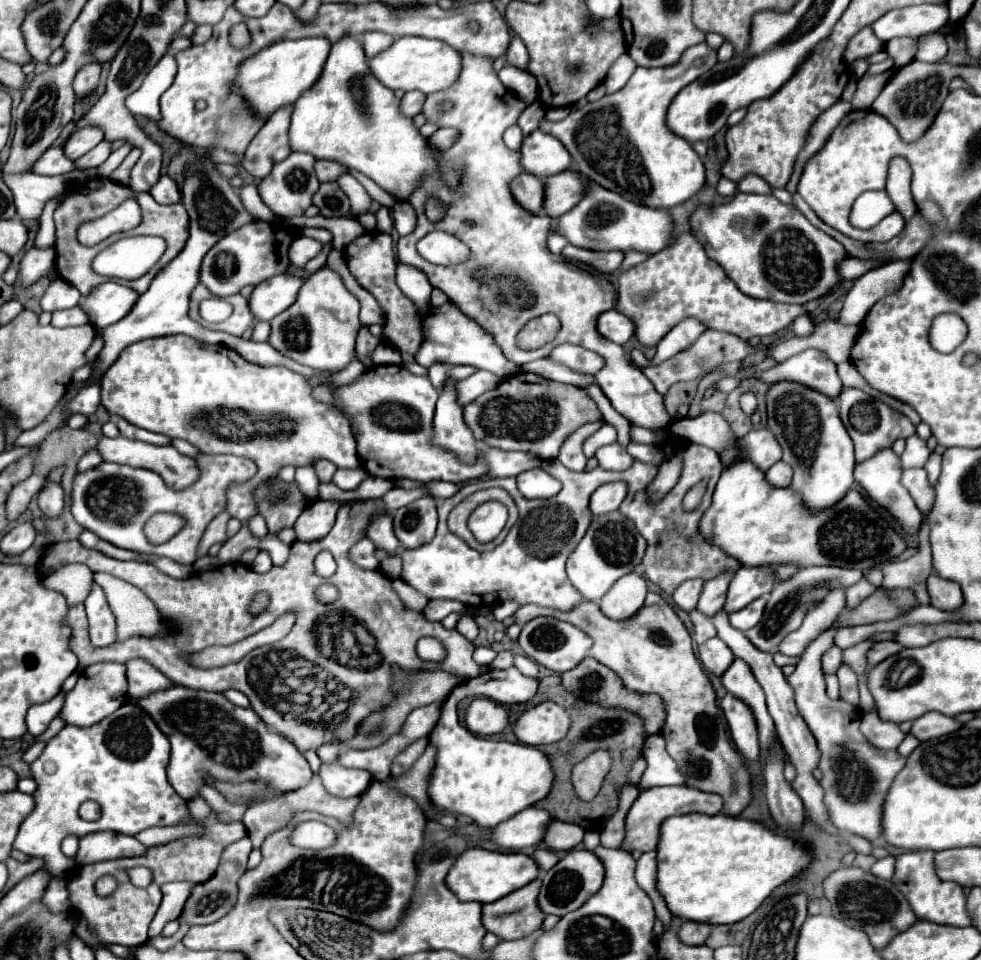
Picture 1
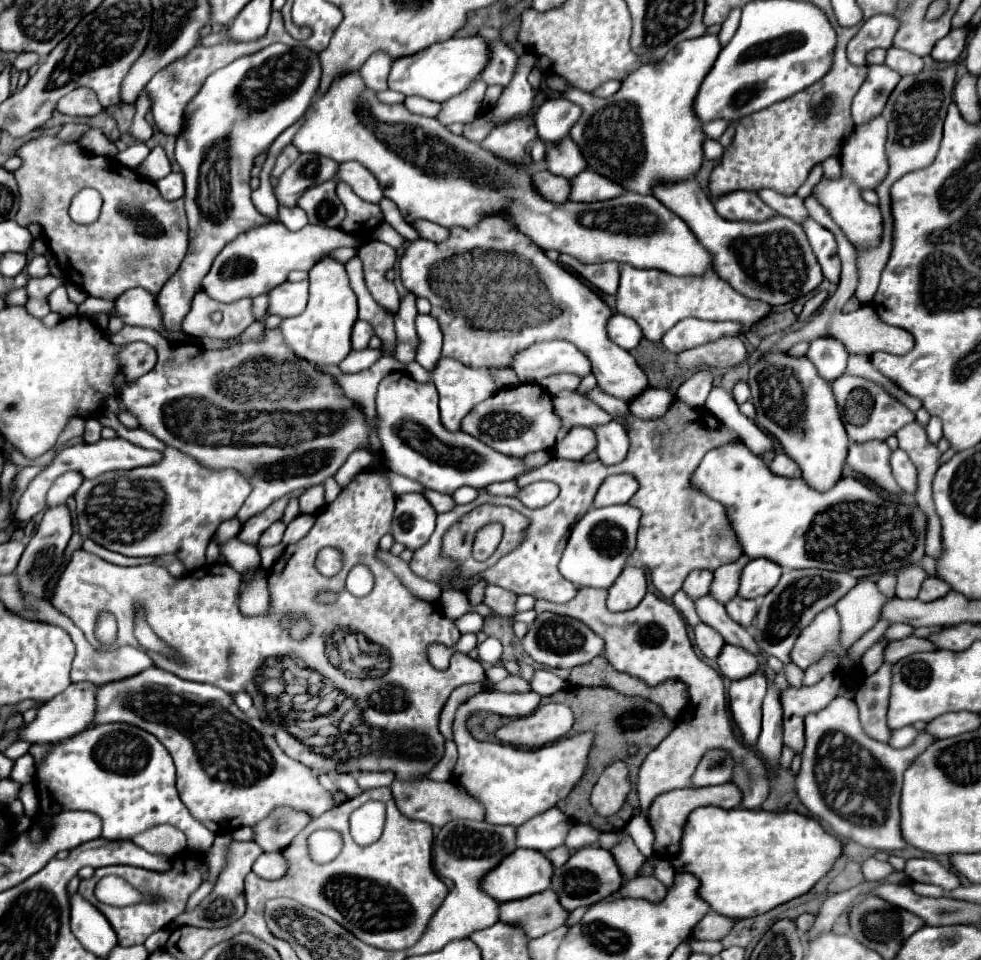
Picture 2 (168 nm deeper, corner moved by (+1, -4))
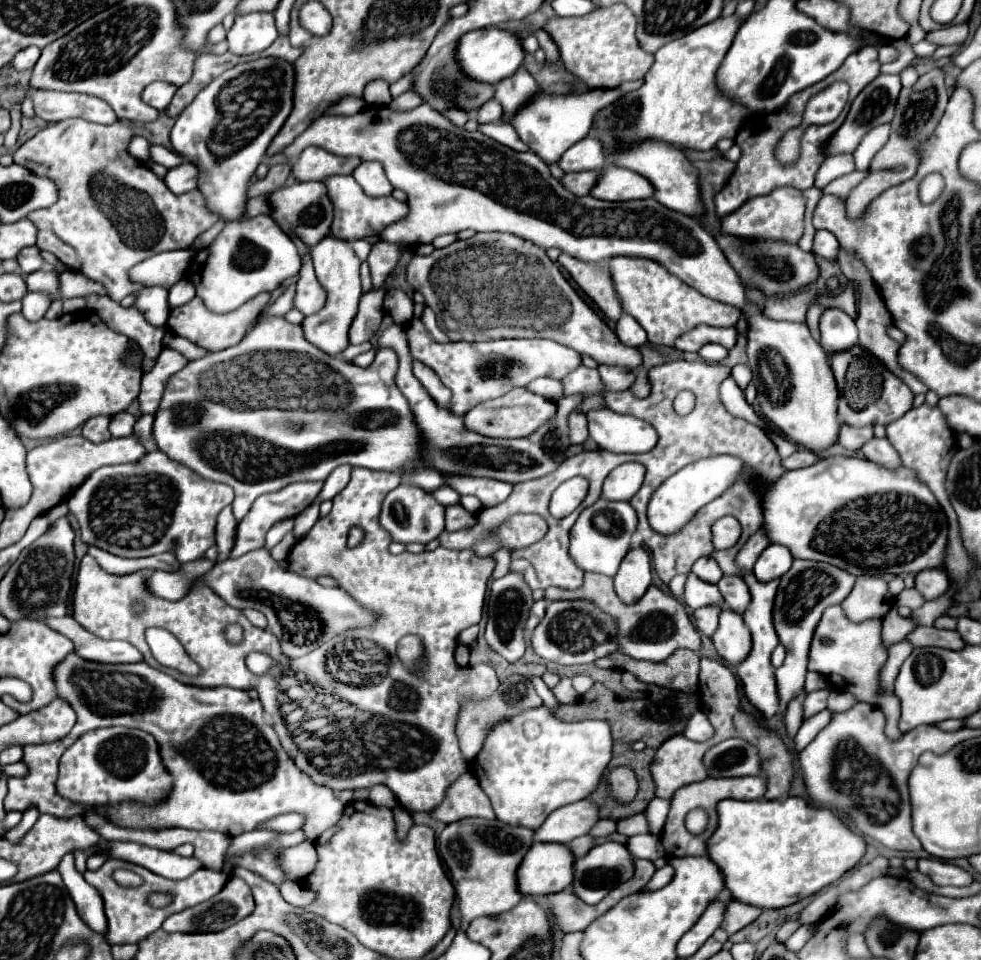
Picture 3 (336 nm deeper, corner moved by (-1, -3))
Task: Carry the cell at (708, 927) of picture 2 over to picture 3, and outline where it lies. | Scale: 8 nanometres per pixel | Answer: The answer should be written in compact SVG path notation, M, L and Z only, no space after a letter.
M729 901L729 907L725 909L725 919L721 921L721 929L725 929L729 935L737 933L739 929L743 929L745 925L749 925L751 921L755 921L759 917L761 909L751 907L751 905L743 905L739 901Z

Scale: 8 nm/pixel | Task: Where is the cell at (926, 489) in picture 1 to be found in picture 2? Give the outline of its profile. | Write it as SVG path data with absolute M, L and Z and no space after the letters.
M897 448L897 450L891 452L889 464L891 464L893 478L897 480L897 484L899 484L905 492L913 494L913 492L915 492L915 466L911 464L909 456L907 456L903 450Z

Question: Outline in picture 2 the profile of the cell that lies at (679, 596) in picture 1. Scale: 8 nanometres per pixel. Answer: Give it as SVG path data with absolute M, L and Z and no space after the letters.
M693 570L691 576L687 576L683 582L683 590L689 594L689 598L703 596L711 590L711 582L713 582L711 570Z

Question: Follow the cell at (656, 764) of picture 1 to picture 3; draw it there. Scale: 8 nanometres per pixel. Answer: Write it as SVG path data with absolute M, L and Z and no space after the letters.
M727 739L713 745L705 757L703 765L711 777L743 777L759 775L759 755L757 749L741 739Z

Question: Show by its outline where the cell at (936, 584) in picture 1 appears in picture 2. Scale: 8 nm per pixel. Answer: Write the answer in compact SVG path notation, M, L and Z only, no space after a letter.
M929 576L929 578L923 580L923 586L921 586L921 592L919 592L917 598L923 600L923 602L933 602L937 598L943 598L949 590L951 590L951 586L945 580Z

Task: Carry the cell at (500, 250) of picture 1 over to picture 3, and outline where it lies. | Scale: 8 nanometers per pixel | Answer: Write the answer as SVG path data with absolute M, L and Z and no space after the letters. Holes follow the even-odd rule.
M477 233L473 235L471 239L467 241L455 241L451 243L449 247L445 249L435 249L431 255L415 255L411 261L409 261L409 267L407 267L407 281L409 285L415 289L415 291L421 291L423 297L425 297L425 305L431 307L435 311L435 315L439 317L439 325L441 329L447 333L449 341L493 341L493 339L503 339L503 337L543 337L543 339L551 339L551 341L557 341L561 345L567 345L571 349L575 349L577 353L581 355L589 355L591 359L595 359L599 365L611 365L611 367L625 367L625 371L637 371L639 365L643 363L641 359L641 353L639 349L633 349L633 347L623 347L621 341L617 339L615 331L611 331L611 327L579 297L579 293L571 287L571 283L563 277L563 273L557 269L557 265L547 257L545 249L539 249L535 243L529 243L525 239L519 239L517 235L511 235L511 233ZM499 257L499 263L493 259ZM437 263L437 275L431 275L433 267Z

